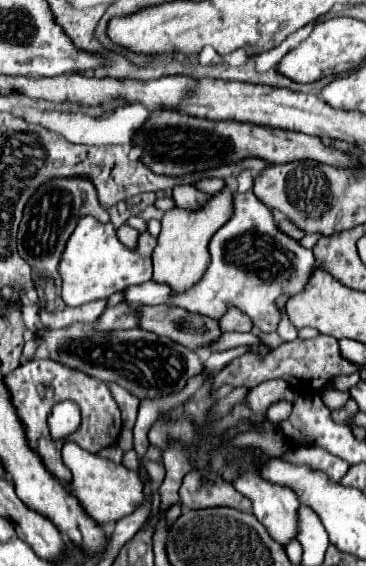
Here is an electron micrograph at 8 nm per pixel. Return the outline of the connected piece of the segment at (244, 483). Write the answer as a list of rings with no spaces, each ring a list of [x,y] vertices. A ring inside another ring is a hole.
[[[246,465],[240,469],[240,479],[236,479],[234,487],[252,501],[252,513],[266,527],[268,535],[272,535],[272,539],[276,539],[276,543],[286,547],[286,543],[290,543],[292,539],[298,537],[300,503],[298,503],[298,497],[292,495],[292,491],[288,487],[280,487],[280,485],[272,485],[272,483],[264,481],[254,469],[248,469]]]

